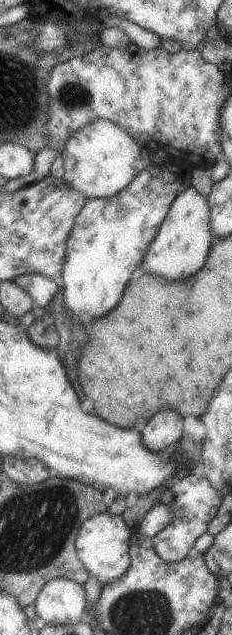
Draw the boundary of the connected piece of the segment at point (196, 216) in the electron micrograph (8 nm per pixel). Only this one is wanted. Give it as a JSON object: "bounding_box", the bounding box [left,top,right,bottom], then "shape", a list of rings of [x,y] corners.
{"bounding_box":[139,187,213,281],"shape":[[[191,187],[173,202],[160,232],[149,246],[139,273],[157,273],[171,281],[183,281],[197,275],[209,259],[213,245],[212,209],[208,196]]]}

